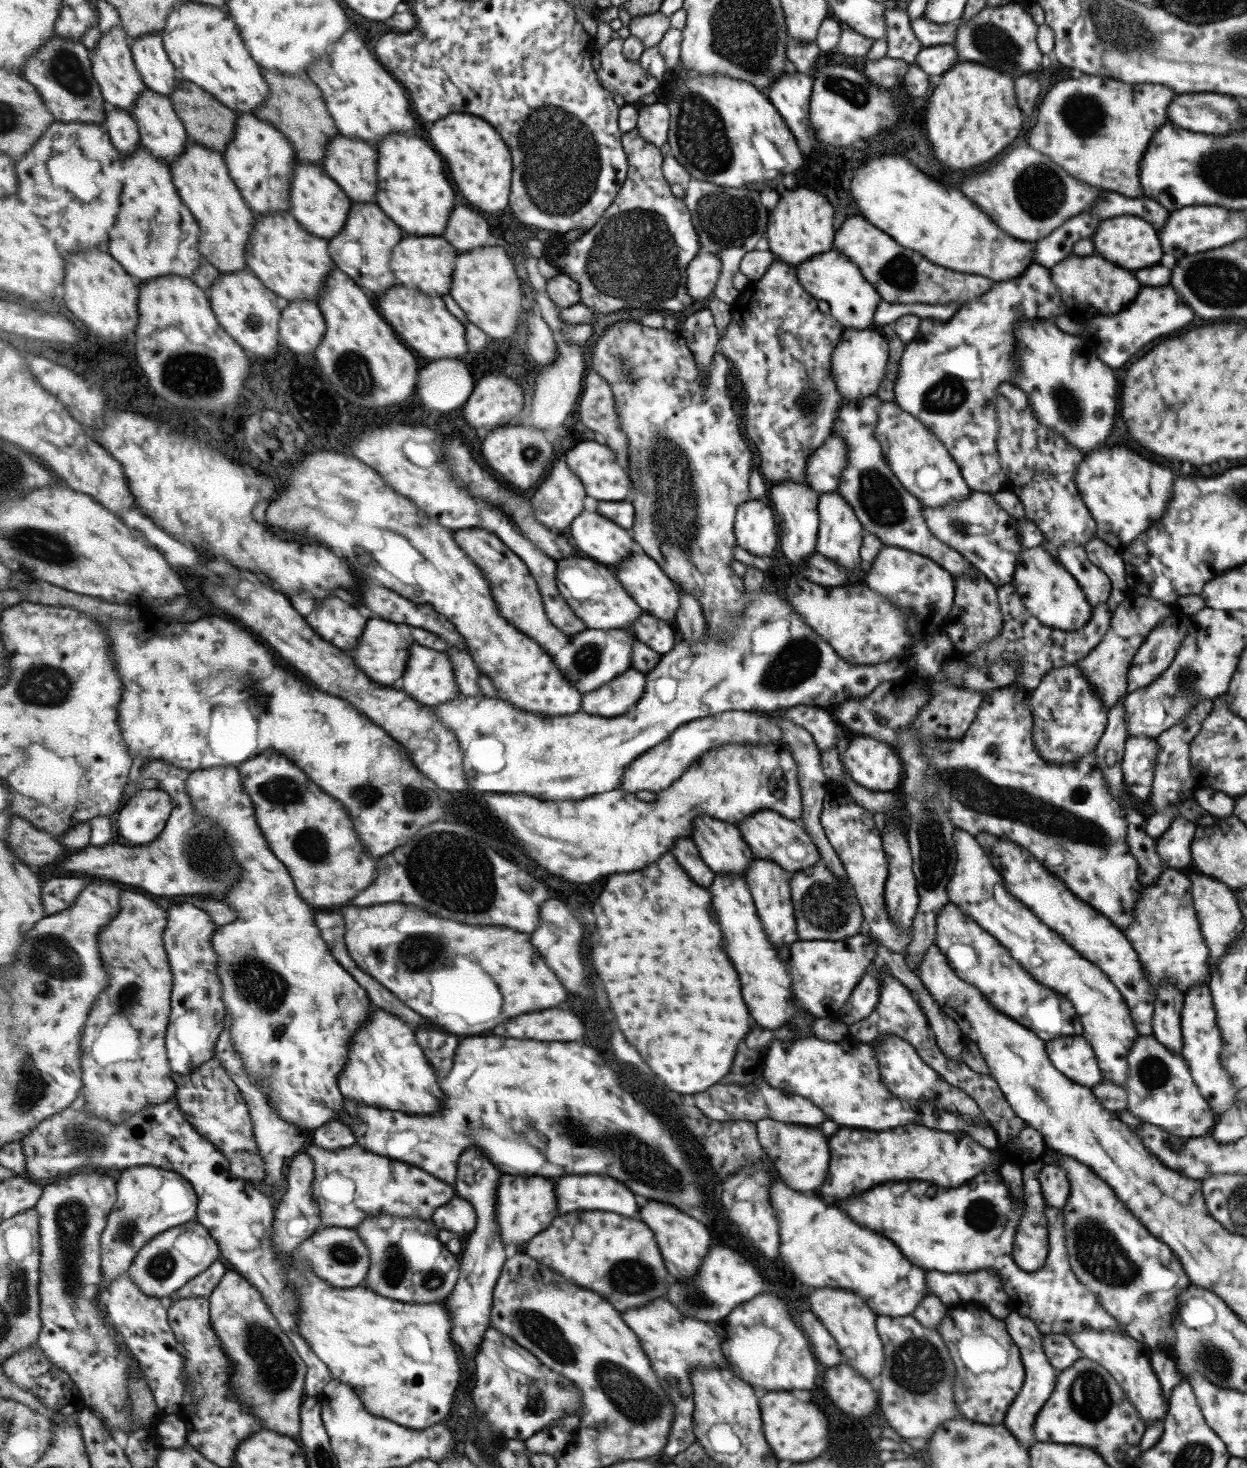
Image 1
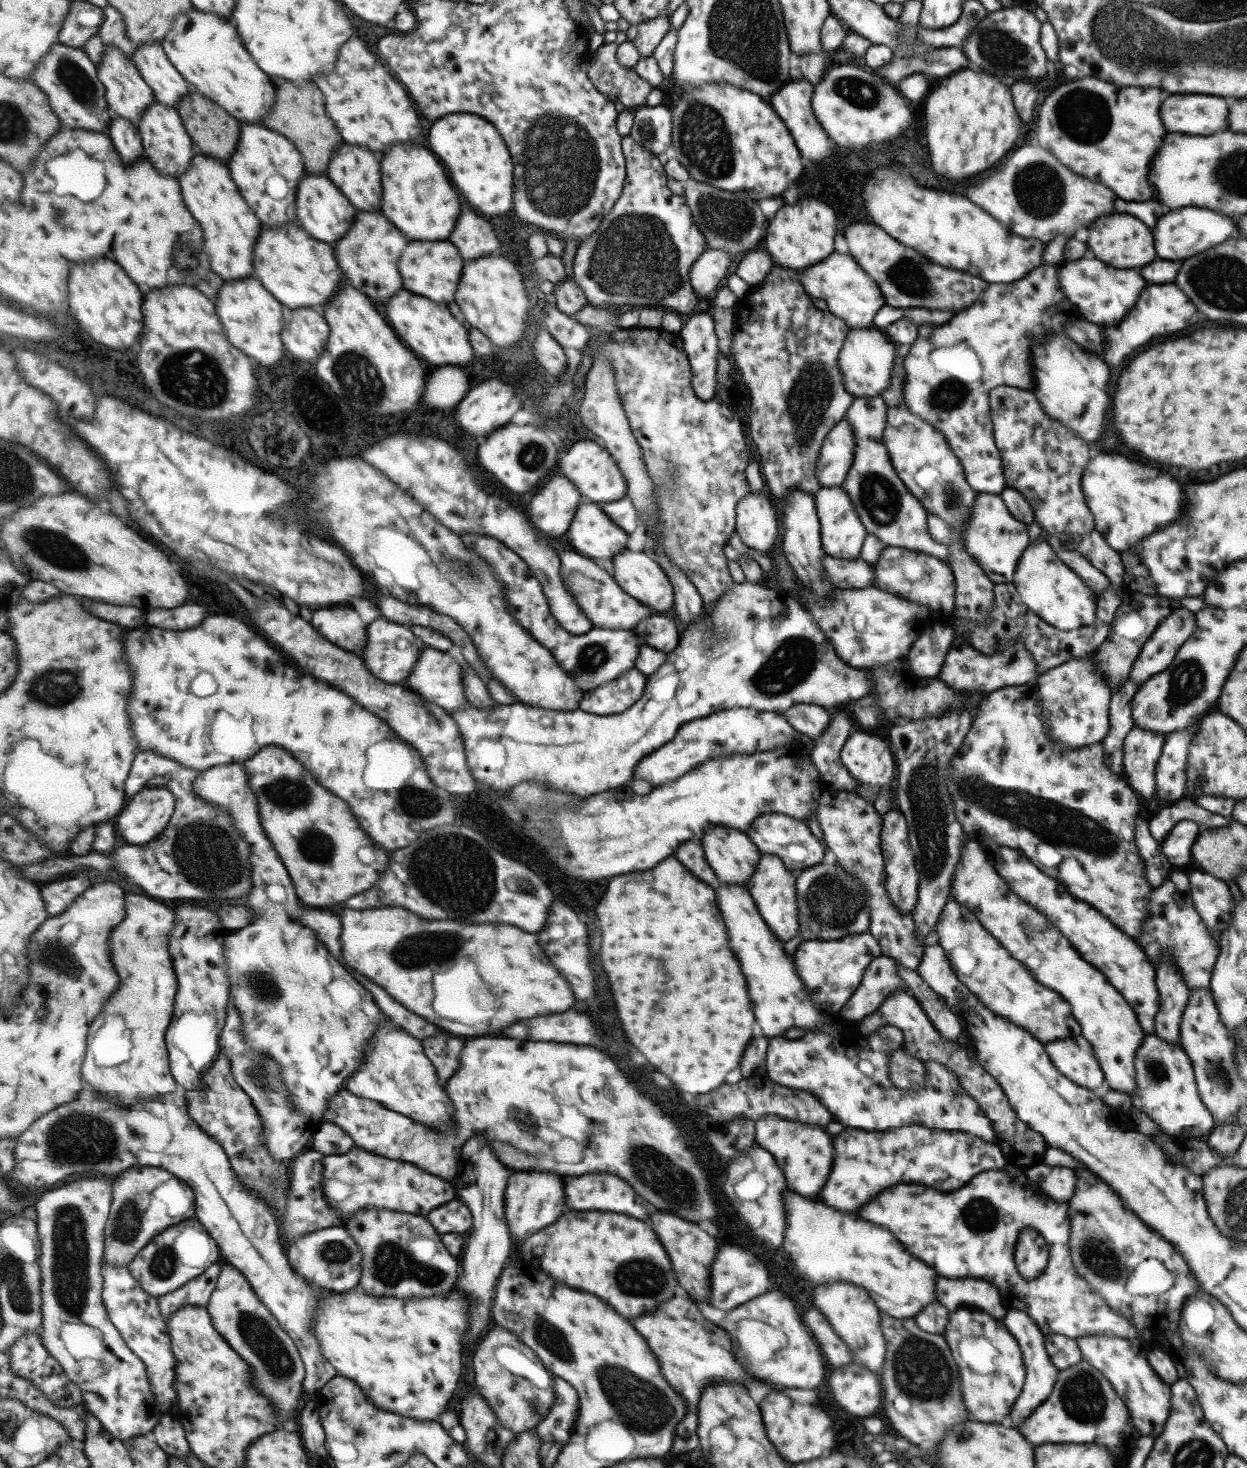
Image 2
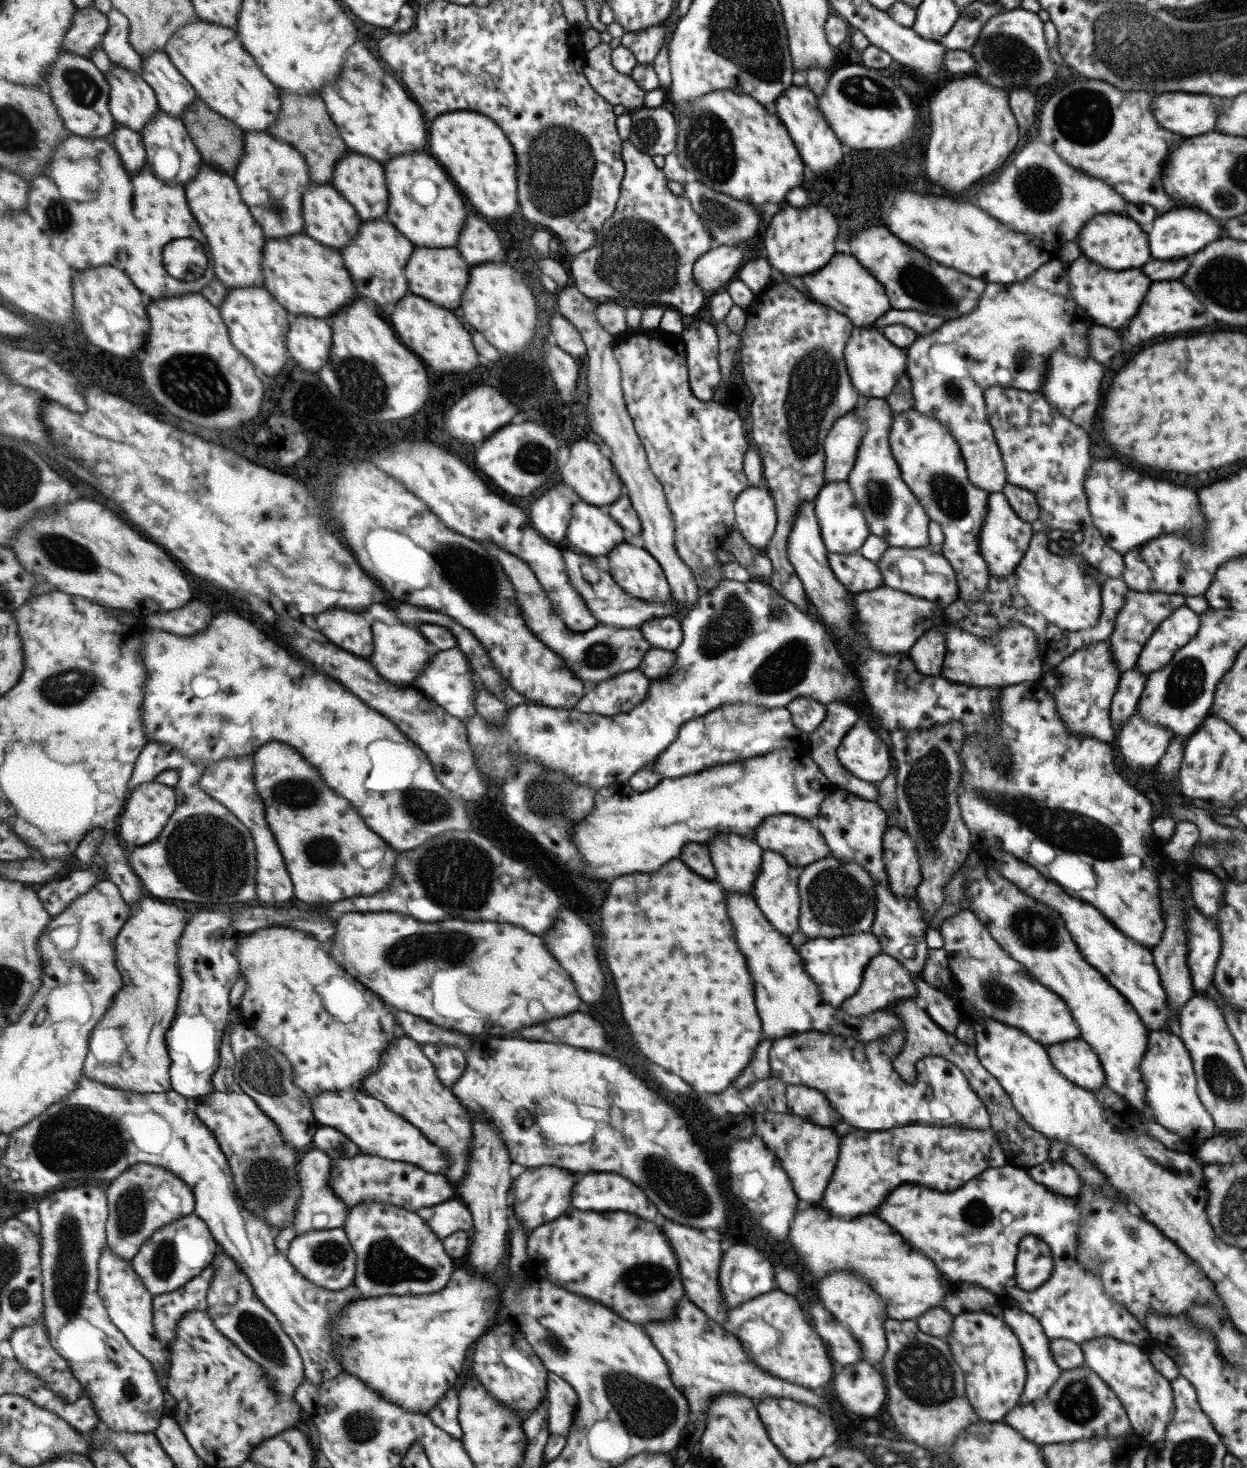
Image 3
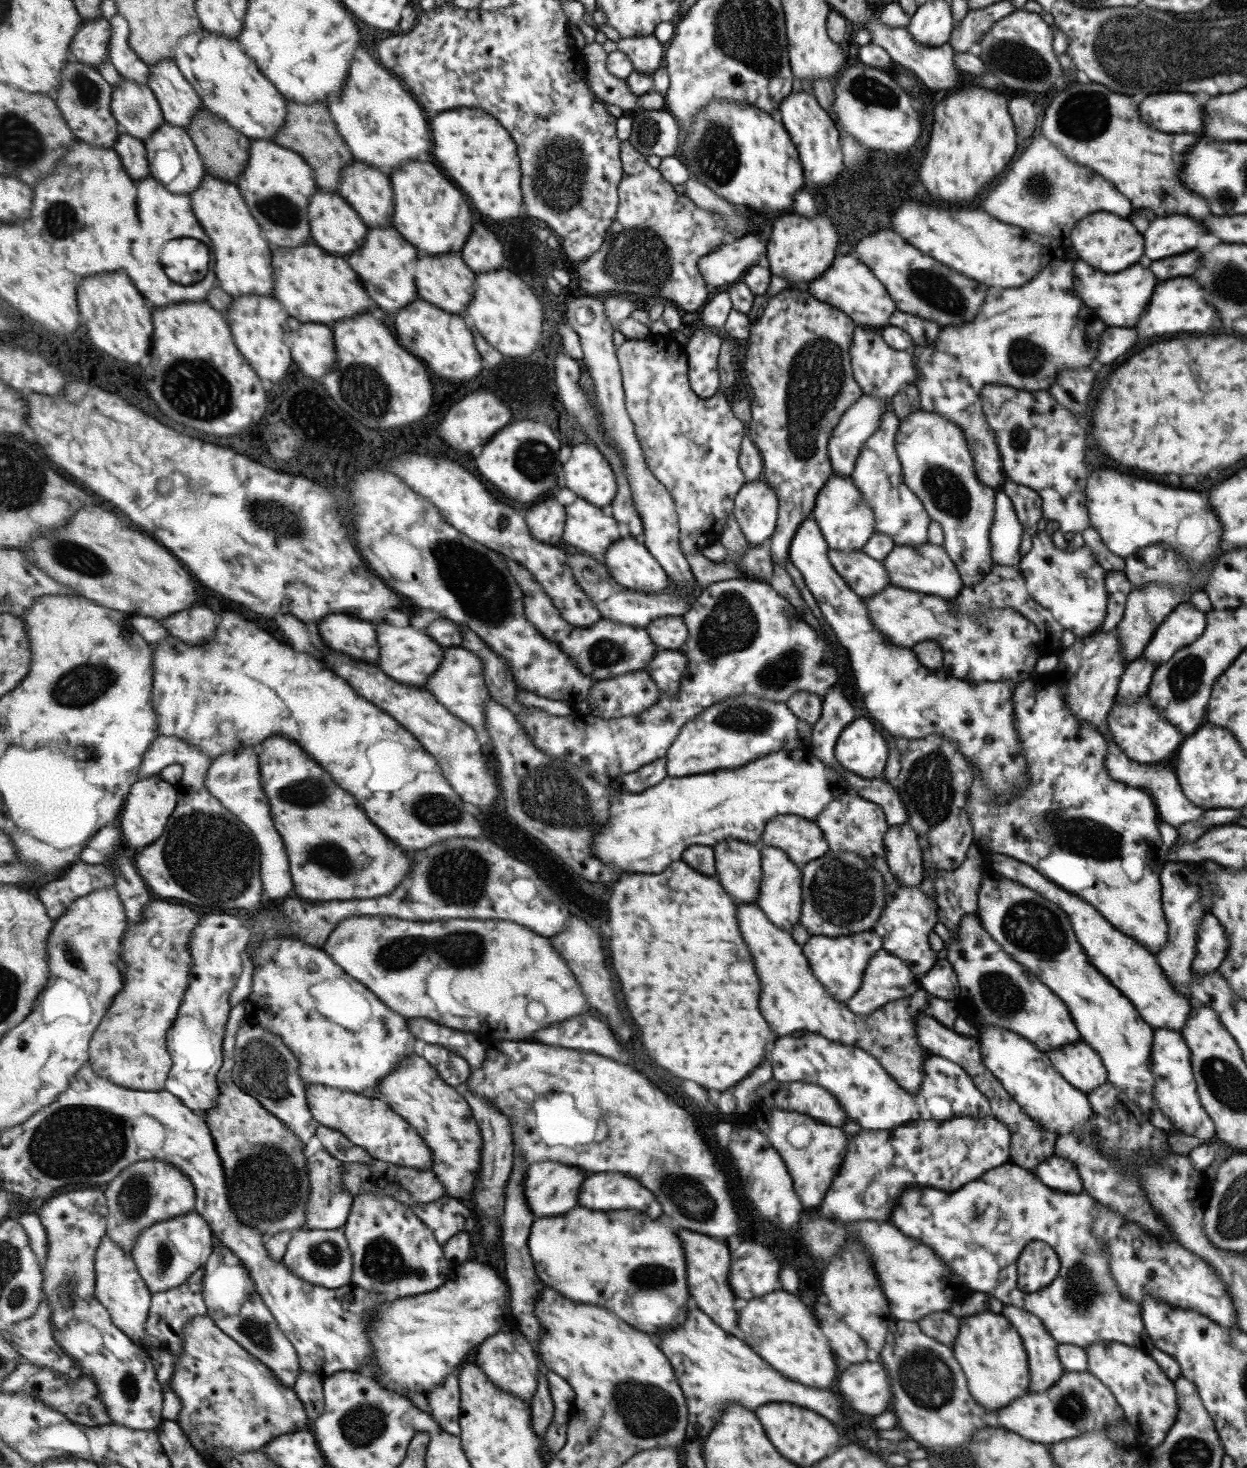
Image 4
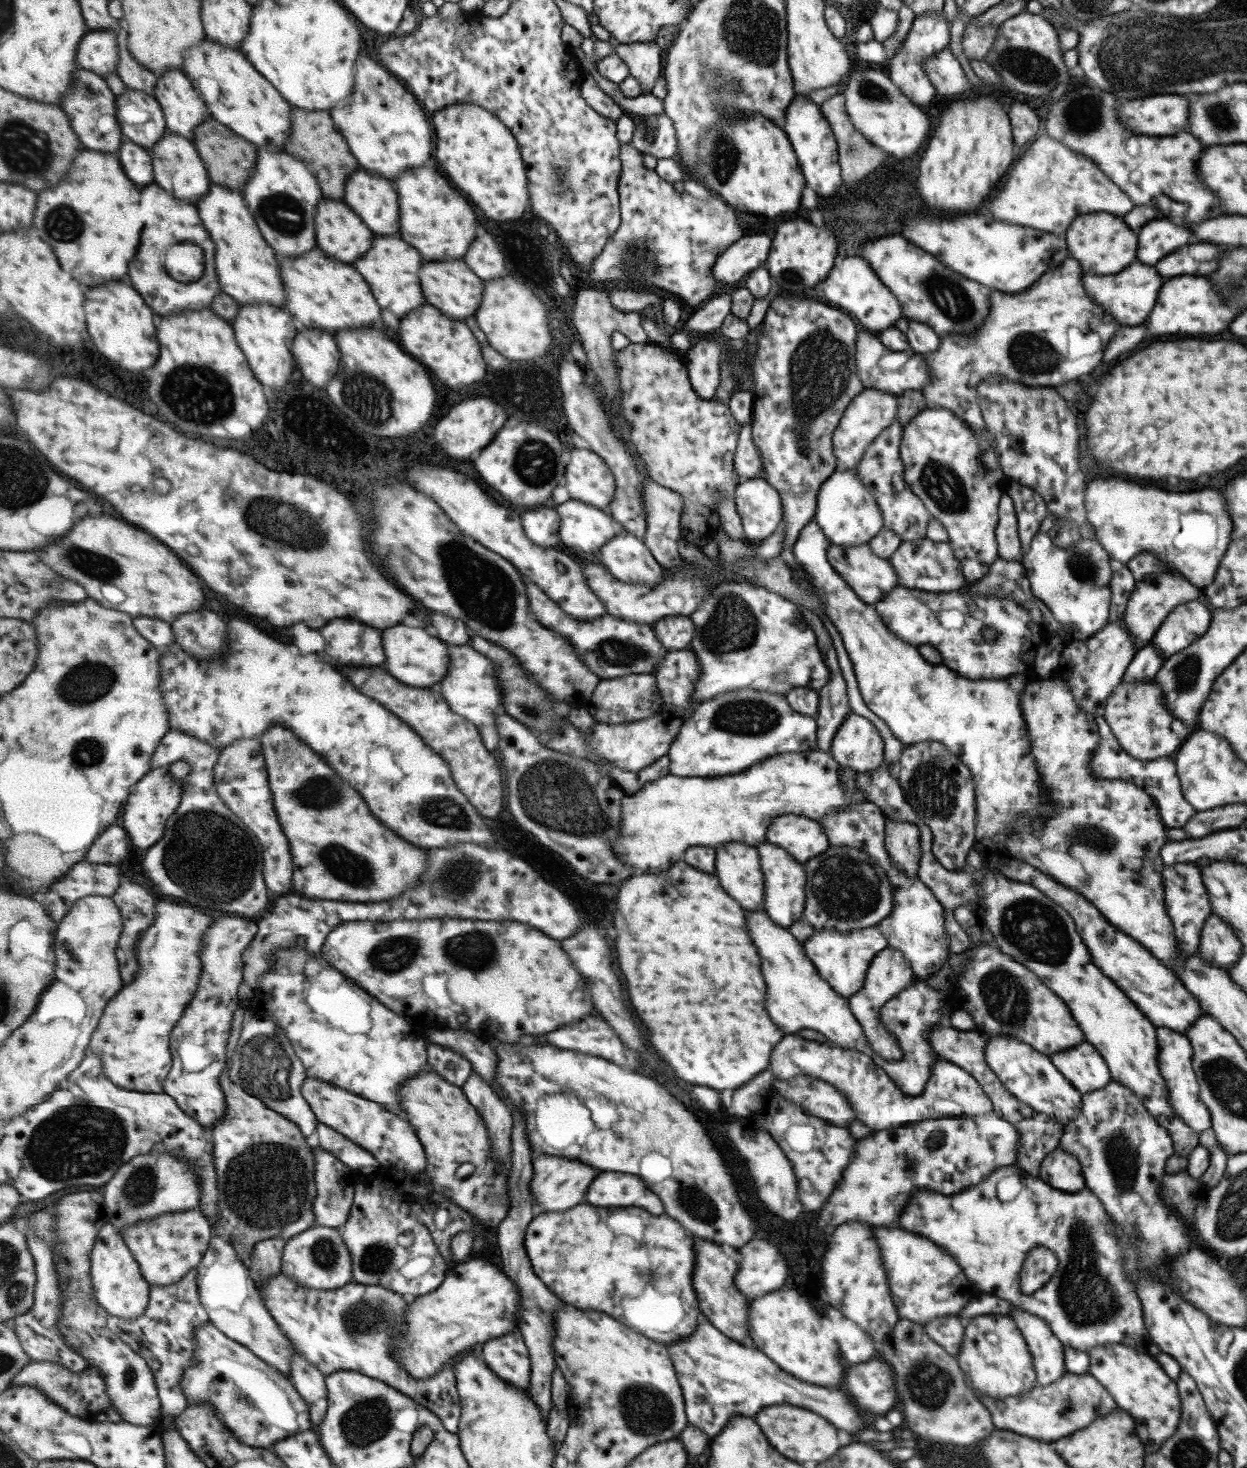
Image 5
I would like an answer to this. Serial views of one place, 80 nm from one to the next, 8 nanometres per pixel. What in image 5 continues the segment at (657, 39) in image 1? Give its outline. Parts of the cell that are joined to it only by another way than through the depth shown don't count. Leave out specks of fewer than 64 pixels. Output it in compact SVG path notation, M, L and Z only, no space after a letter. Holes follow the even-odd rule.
M655 41L621 43L615 52L628 64L631 75L641 82L643 95L651 94L663 72L663 52Z

